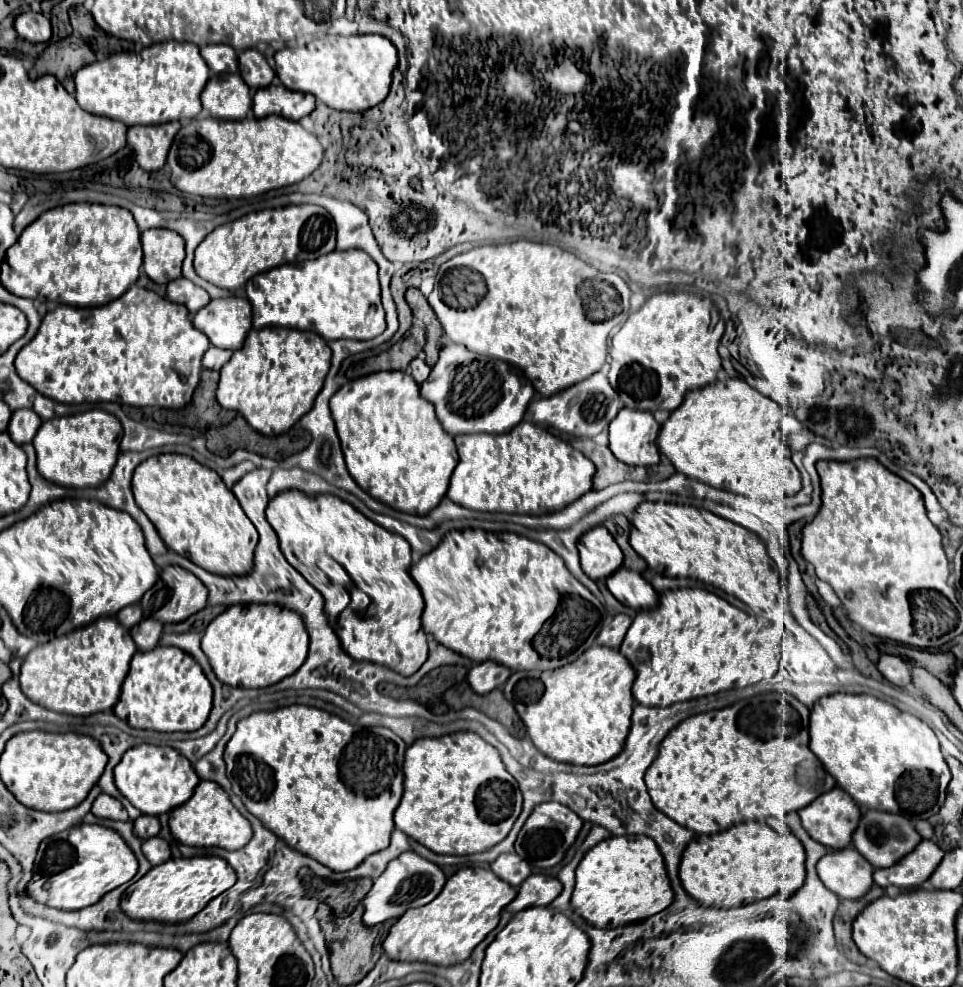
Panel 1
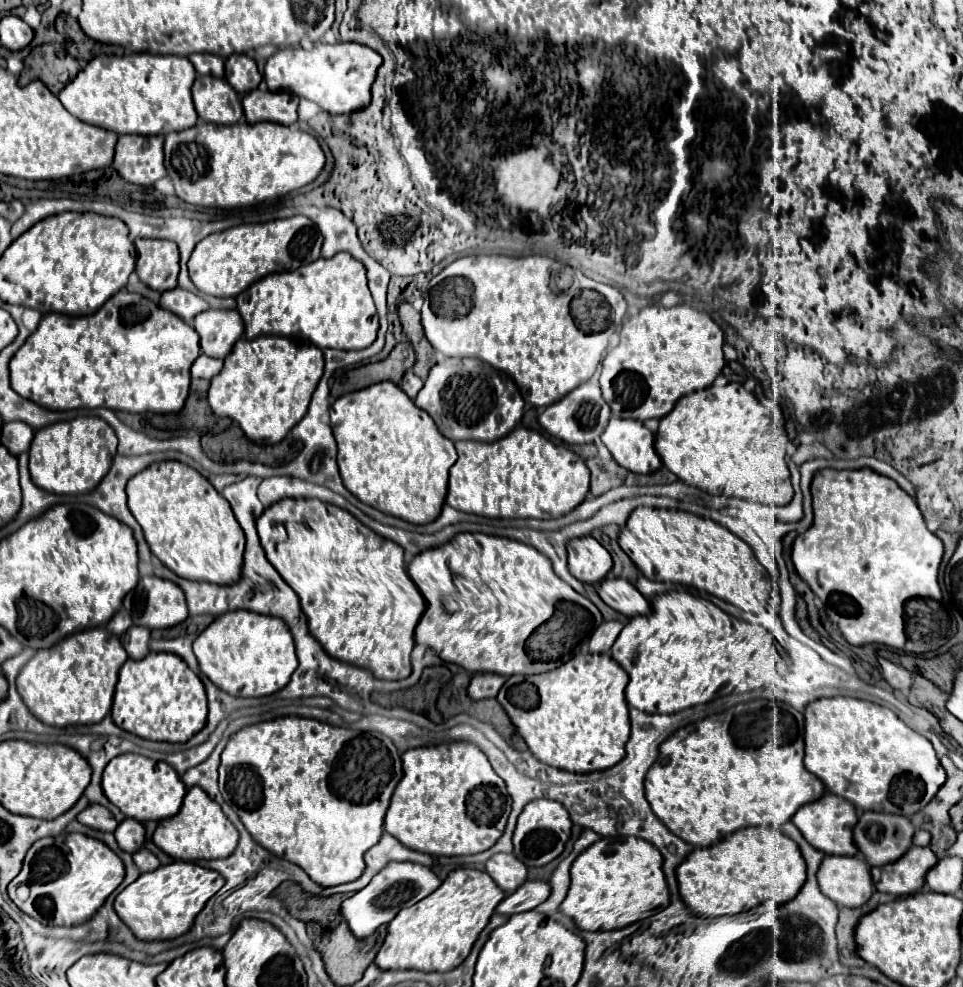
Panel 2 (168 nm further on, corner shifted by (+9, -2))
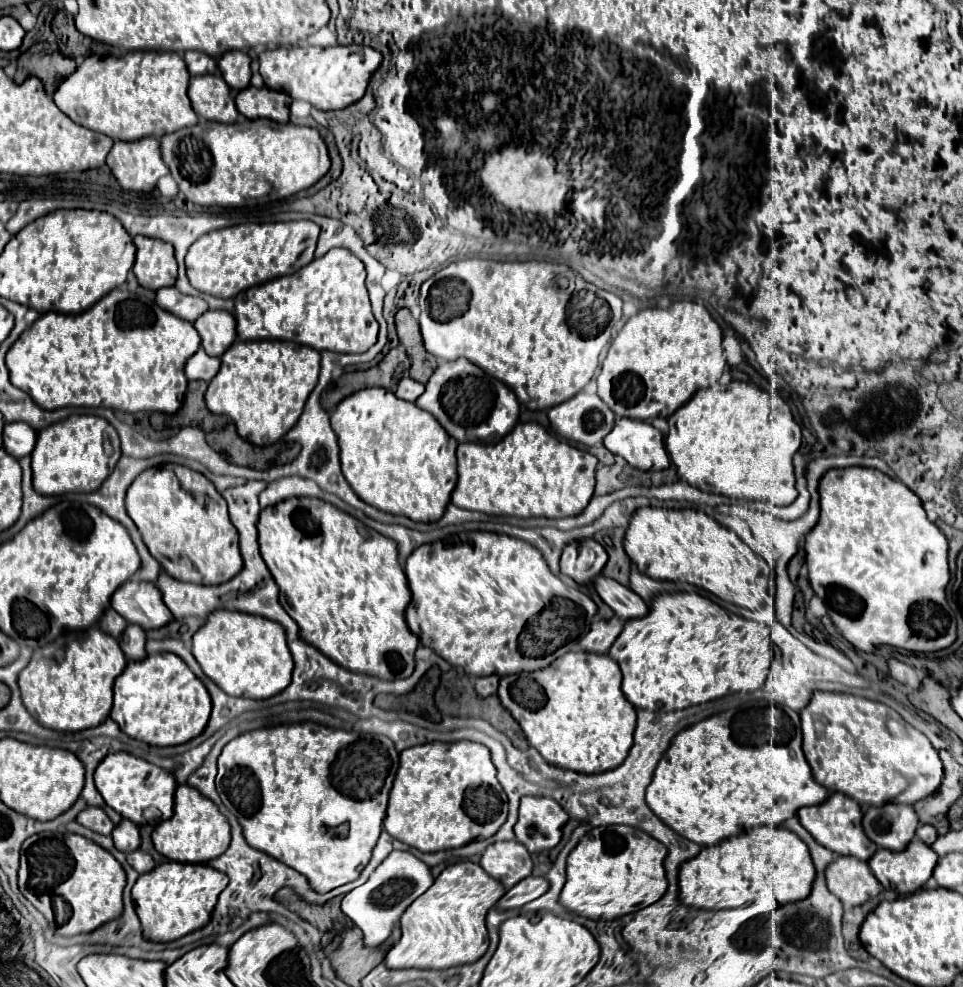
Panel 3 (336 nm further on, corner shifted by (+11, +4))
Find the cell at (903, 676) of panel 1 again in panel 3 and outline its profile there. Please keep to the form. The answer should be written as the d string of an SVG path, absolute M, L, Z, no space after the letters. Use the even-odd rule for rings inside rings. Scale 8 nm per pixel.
M891 658L891 660L889 660L889 672L891 672L891 676L893 676L897 682L901 682L901 684L909 686L911 690L917 690L917 688L919 688L919 684L921 684L921 680L917 678L915 670L913 670L911 666L907 666L907 664L903 664L903 662L899 662L899 660L895 660L895 658Z

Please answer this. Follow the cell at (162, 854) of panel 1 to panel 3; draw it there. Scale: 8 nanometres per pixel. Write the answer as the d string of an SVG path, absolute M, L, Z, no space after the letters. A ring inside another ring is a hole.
M135 850L135 852L127 854L127 862L129 862L129 864L131 864L139 874L151 872L151 870L155 868L153 858L151 858L147 852L143 852L143 850Z

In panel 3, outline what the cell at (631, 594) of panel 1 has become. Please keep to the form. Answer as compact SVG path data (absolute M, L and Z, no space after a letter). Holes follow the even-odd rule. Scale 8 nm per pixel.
M597 576L595 578L595 590L601 596L601 600L623 620L631 620L631 618L641 618L647 614L647 606L645 602L633 594L631 588L605 578L605 576Z

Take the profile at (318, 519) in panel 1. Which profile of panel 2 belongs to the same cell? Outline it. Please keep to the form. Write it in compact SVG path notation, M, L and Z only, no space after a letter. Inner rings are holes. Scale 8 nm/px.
M279 500L257 518L257 532L267 560L283 580L293 590L305 590L309 594L309 602L303 602L309 632L329 656L367 668L383 680L403 680L411 674L409 654L415 646L413 630L425 610L425 600L405 572L403 548L399 544L377 536L343 508L329 506L323 500Z

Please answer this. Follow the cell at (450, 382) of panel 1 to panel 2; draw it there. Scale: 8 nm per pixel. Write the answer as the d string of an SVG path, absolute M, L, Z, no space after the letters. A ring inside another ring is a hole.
M443 358L437 362L425 380L425 386L419 390L415 404L423 408L437 424L437 428L451 440L479 440L479 442L495 442L509 434L523 416L525 402L521 400L521 394L517 392L517 384L509 380L509 376L497 372L493 366L485 364L477 358Z

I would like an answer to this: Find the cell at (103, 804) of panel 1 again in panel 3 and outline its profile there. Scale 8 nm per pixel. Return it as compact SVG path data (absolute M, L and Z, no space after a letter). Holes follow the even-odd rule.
M93 806L85 808L85 810L77 816L77 822L79 822L81 826L85 826L85 828L97 832L97 834L105 834L105 836L109 836L111 830L113 830L113 822L109 820L109 816L107 816L103 810L93 808Z

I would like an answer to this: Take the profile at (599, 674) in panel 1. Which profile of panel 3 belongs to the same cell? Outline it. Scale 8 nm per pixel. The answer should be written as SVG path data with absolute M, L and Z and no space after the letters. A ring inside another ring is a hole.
M567 652L563 654L561 658L557 658L551 666L547 668L541 668L541 670L535 670L535 672L519 672L519 674L511 674L511 676L505 676L501 678L501 684L499 684L499 700L501 704L513 714L513 718L519 722L521 730L525 732L529 744L533 748L539 750L539 754L553 766L561 766L561 768L569 768L569 770L575 770L575 772L587 772L587 774L597 774L597 772L607 772L607 770L613 770L617 768L629 754L629 748L633 746L633 732L635 732L635 708L627 702L627 698L623 696L621 692L621 670L617 666L617 662L613 662L607 654L599 656L599 654L589 654L589 652Z

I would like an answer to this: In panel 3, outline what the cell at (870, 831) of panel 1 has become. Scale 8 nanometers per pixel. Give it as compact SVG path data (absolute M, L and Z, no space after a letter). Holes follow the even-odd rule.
M885 804L869 808L863 816L865 834L879 846L893 852L905 850L913 840L919 818L909 804Z

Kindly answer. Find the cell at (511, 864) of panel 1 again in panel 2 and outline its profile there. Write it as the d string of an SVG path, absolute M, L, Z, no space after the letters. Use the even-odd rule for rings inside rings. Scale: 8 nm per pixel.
M513 851L493 854L485 864L487 874L497 882L499 888L503 888L507 894L513 892L513 888L521 886L527 880L527 868L523 862L519 862Z

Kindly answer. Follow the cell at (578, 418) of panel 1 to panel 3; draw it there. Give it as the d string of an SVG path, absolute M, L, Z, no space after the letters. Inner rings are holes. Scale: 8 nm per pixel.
M581 390L575 398L549 410L551 428L573 442L595 446L611 432L615 414L591 390Z

